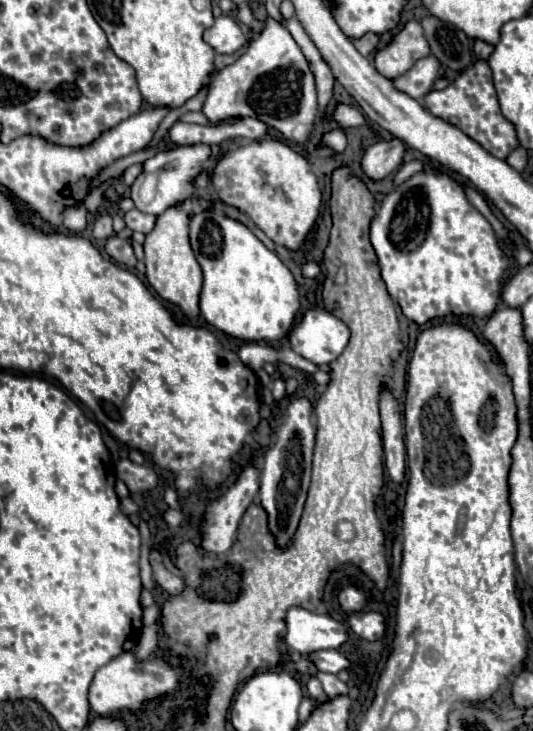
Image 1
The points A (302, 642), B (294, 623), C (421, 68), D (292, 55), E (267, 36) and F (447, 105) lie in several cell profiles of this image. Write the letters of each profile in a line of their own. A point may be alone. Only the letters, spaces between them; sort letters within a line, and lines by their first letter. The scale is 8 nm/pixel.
A B
C
D E
F

